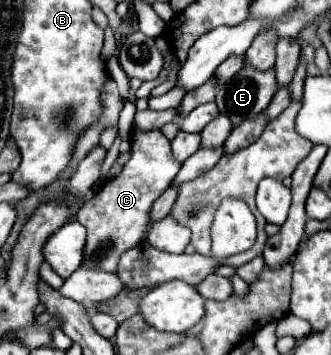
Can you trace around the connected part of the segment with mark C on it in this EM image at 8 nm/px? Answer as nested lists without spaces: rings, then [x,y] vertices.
[[[132,124],[132,140],[130,140],[130,160],[124,164],[122,172],[104,182],[98,194],[84,202],[76,220],[86,226],[86,268],[102,268],[106,272],[116,272],[118,258],[126,248],[134,248],[146,240],[148,224],[150,224],[150,208],[154,200],[166,190],[180,170],[180,162],[172,156],[172,148],[168,138],[160,130],[136,130]]]

